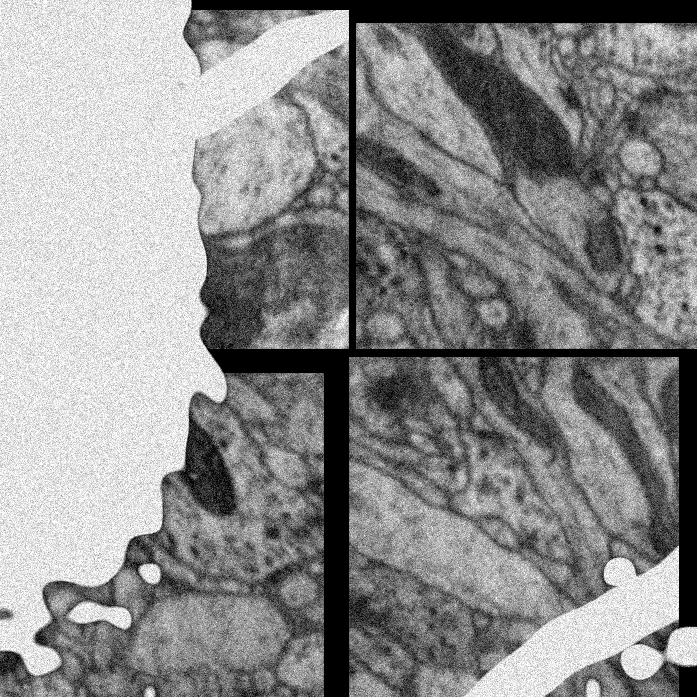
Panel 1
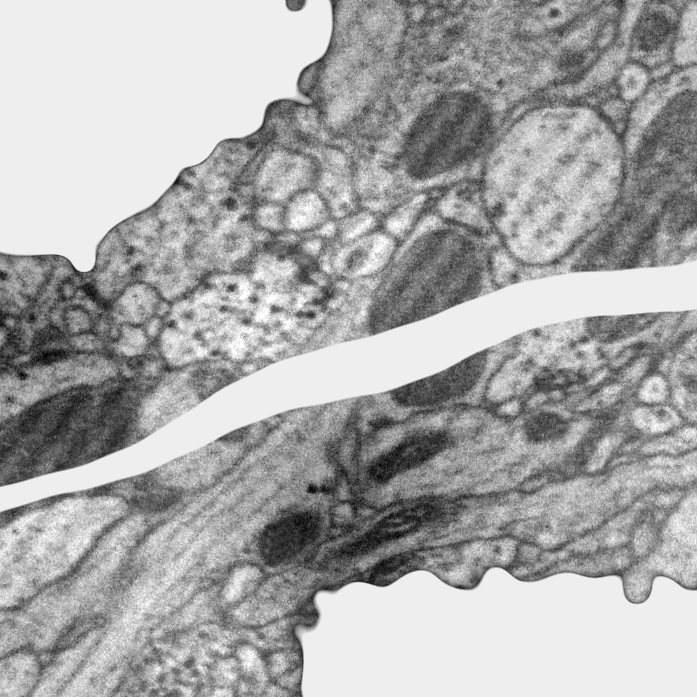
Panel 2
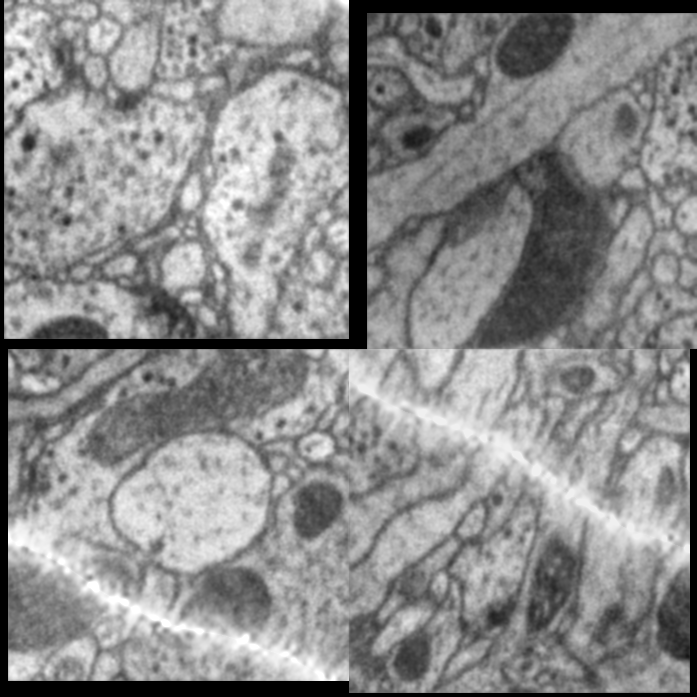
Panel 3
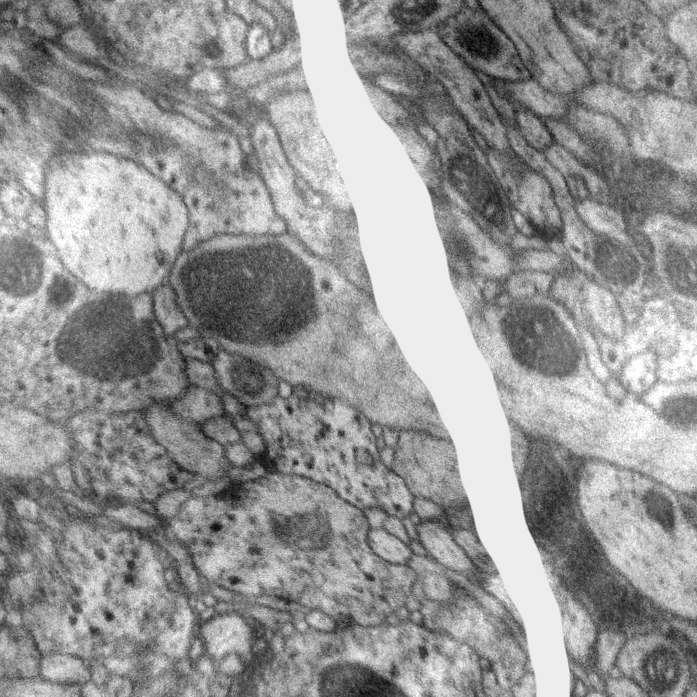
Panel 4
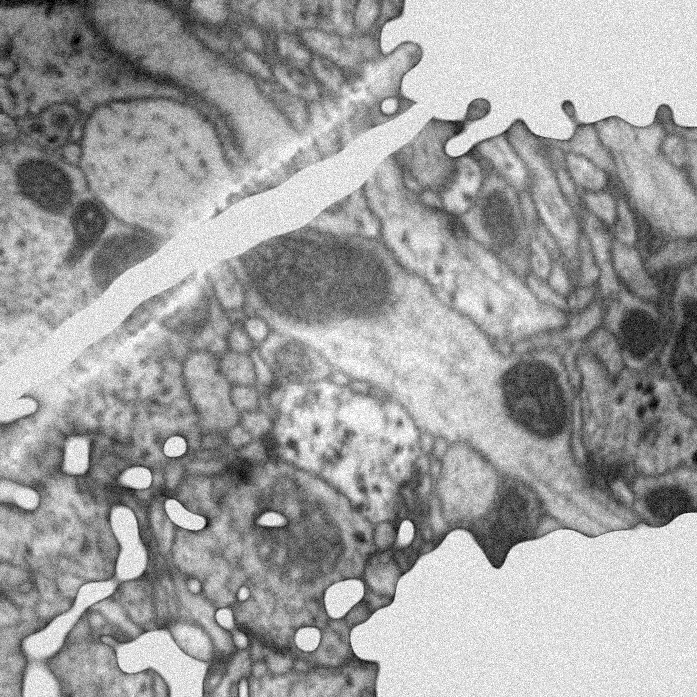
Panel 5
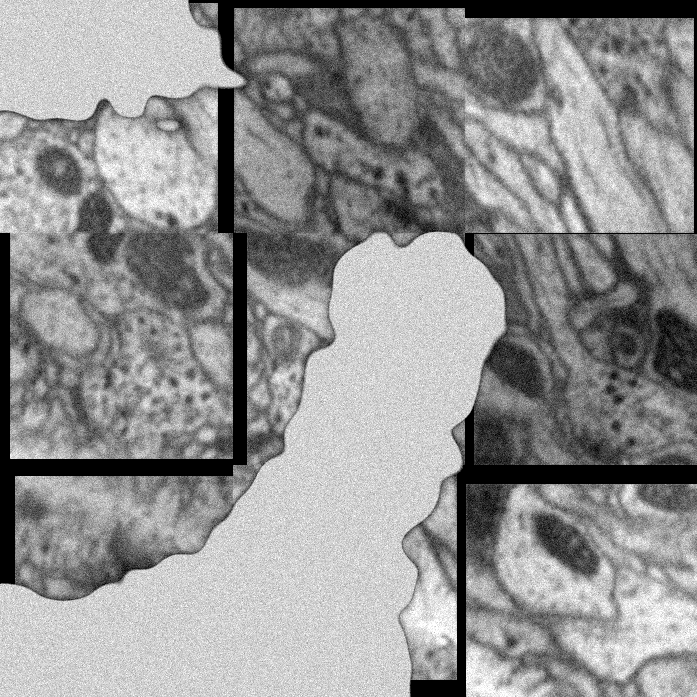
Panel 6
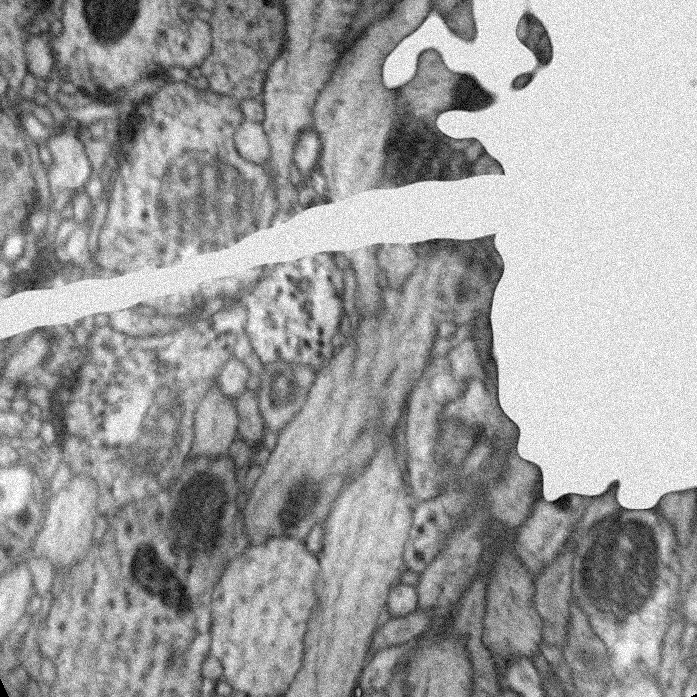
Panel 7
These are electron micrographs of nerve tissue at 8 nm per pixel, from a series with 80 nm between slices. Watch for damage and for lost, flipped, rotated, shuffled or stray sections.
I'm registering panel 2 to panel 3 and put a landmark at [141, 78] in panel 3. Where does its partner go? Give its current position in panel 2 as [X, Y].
[276, 163]

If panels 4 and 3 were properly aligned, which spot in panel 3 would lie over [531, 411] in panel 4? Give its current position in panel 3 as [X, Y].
[556, 101]

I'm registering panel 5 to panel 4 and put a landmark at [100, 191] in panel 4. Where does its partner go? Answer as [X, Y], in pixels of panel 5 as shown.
[146, 136]

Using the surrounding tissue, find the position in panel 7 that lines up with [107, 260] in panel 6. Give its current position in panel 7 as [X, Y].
[144, 554]

